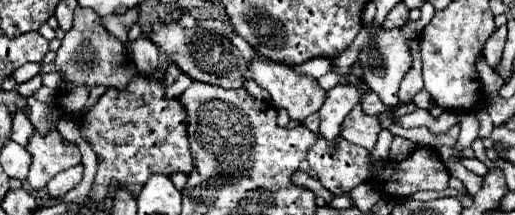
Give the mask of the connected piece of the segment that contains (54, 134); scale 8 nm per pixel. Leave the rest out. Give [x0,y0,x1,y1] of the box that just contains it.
[27,129,81,189]

